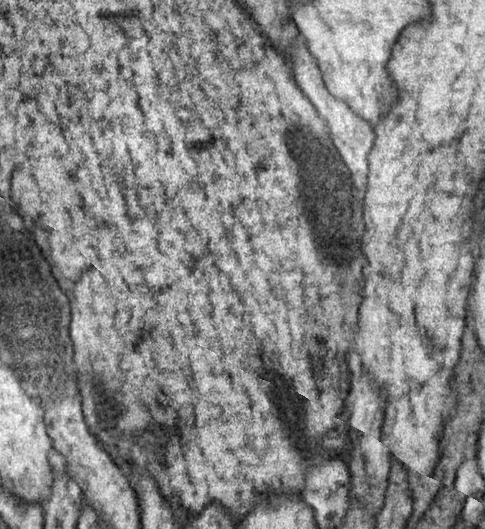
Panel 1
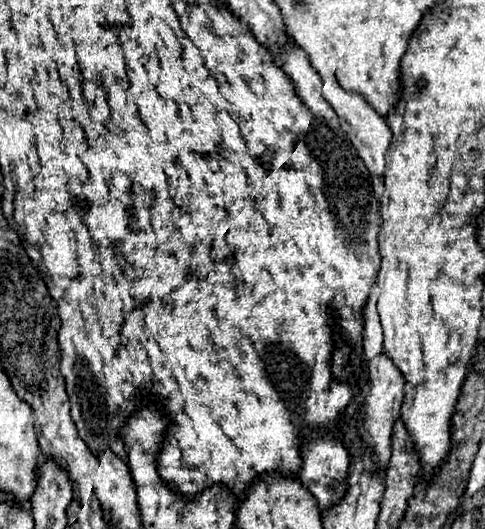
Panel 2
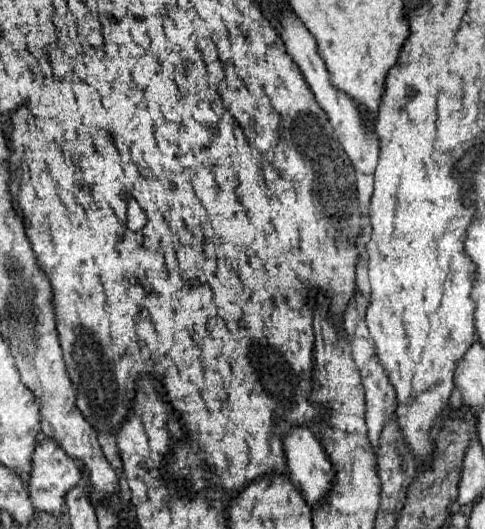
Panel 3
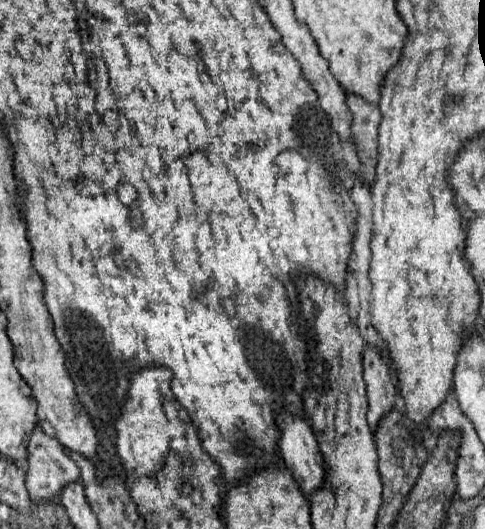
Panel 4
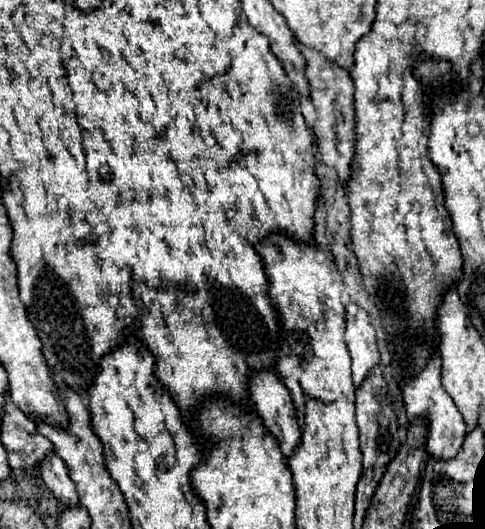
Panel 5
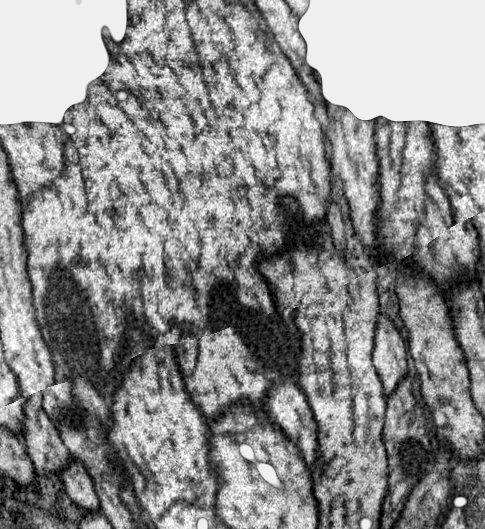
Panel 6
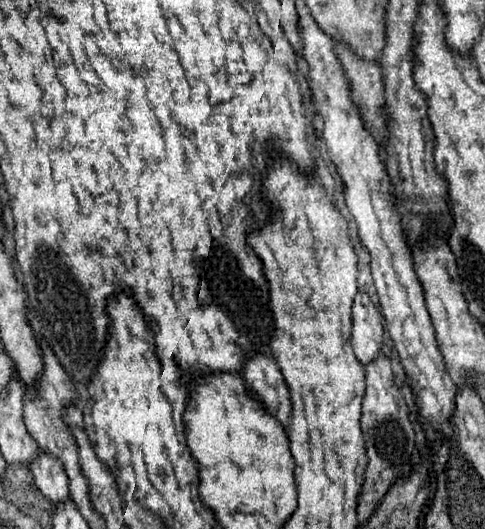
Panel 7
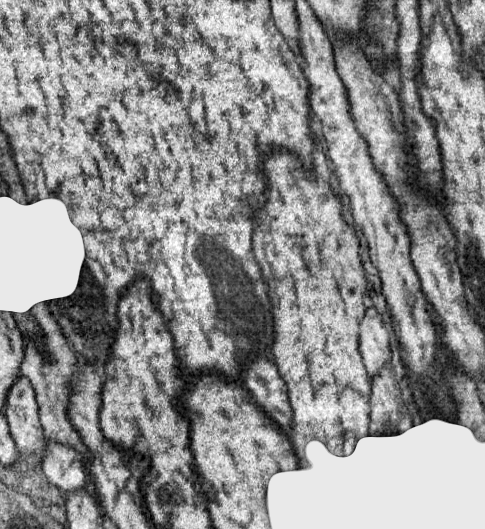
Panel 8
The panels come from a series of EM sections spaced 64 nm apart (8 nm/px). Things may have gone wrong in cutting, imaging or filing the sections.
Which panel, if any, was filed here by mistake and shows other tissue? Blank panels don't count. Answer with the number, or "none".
none

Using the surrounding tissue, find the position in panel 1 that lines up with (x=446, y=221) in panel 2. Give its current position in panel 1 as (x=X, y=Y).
(x=431, y=224)

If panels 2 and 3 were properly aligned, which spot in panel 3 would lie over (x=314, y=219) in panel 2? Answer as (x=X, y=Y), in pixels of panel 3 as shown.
(x=298, y=224)

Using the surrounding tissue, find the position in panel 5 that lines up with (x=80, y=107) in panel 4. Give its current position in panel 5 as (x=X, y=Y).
(x=50, y=90)

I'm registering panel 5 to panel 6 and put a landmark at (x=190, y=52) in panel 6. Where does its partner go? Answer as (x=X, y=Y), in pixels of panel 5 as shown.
(x=163, y=25)

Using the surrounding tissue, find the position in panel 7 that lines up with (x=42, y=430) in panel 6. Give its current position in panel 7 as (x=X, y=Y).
(x=18, y=433)

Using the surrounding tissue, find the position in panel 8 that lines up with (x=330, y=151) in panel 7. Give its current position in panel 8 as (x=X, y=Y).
(x=340, y=172)

